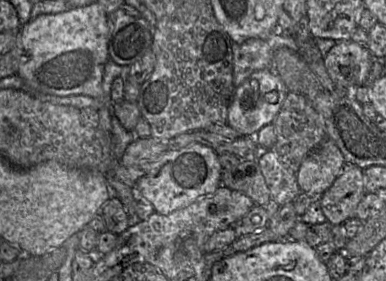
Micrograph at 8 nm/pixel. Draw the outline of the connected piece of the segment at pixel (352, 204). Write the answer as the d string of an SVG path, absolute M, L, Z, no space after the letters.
M345 163L340 175L319 198L326 221L338 225L355 218L355 209L365 193L363 169Z

